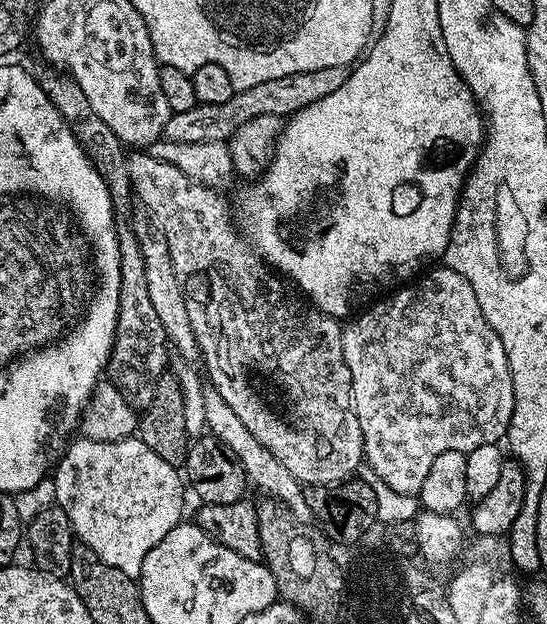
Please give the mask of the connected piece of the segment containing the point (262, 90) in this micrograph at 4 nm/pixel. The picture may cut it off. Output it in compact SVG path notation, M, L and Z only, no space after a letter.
M347 66L297 72L287 78L272 79L270 82L253 86L250 90L236 92L225 103L198 104L191 110L172 113L163 133L164 139L175 143L228 141L232 139L239 126L249 122L251 118L262 117L263 114L282 118L293 116L308 105L321 101L323 97L329 97L343 86L348 73Z

